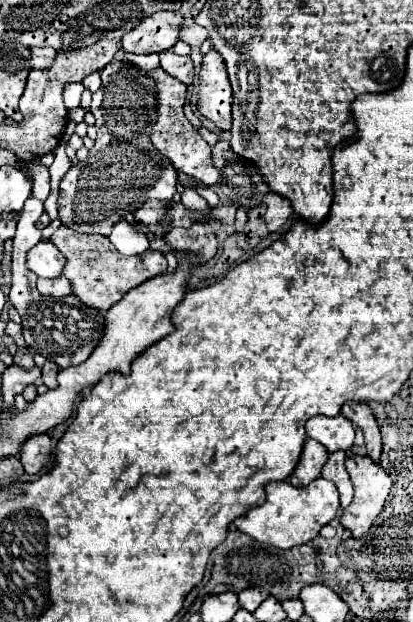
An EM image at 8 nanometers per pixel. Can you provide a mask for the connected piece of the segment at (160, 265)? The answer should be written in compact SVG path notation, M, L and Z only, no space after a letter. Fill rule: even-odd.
M61 225L53 237L49 239L67 259L67 265L63 267L63 275L71 281L73 295L81 299L81 303L95 307L95 309L111 309L129 289L141 285L143 281L165 273L167 261L161 251L147 249L141 255L121 255L113 243L103 235L83 235L73 231L67 225Z

